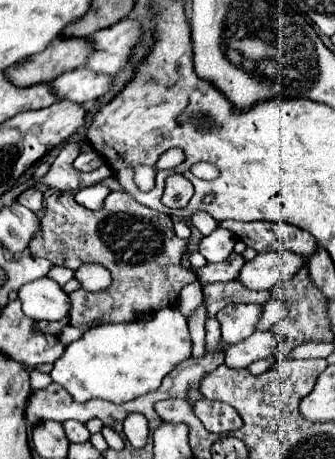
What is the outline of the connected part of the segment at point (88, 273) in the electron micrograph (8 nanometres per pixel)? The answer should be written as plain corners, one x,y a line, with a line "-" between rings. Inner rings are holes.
83,264
81,268
75,270
75,278
79,280
81,288
83,290
89,290
89,292
99,292
99,290
105,290
109,284
111,284
111,274
105,266
101,264

